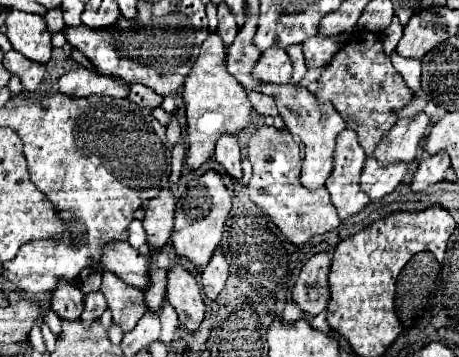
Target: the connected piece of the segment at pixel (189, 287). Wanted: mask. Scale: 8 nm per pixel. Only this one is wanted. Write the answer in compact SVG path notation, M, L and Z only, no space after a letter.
M176 263L168 273L168 303L176 309L180 325L194 333L200 329L200 323L204 319L204 301L200 287L196 279L180 265Z

